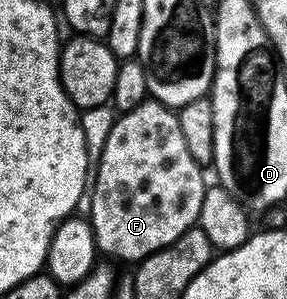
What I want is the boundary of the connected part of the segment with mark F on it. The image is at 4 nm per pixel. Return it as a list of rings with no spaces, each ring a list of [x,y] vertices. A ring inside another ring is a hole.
[[[148,101],[137,105],[137,109],[122,112],[118,116],[119,120],[112,125],[107,131],[107,140],[103,143],[103,152],[99,155],[99,164],[93,167],[93,182],[89,187],[89,199],[91,195],[91,215],[89,214],[89,222],[91,228],[95,230],[95,245],[100,252],[103,251],[112,260],[124,259],[130,265],[138,264],[140,259],[149,257],[153,253],[157,253],[157,249],[165,249],[165,245],[173,245],[173,241],[177,241],[177,237],[181,237],[181,233],[185,233],[190,227],[196,226],[199,222],[199,214],[201,213],[201,201],[205,197],[209,186],[208,180],[203,180],[204,168],[193,157],[193,153],[189,153],[189,145],[185,142],[185,136],[181,134],[181,125],[179,124],[179,116],[170,107],[166,107],[163,103]]]

